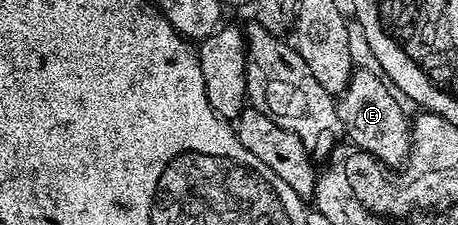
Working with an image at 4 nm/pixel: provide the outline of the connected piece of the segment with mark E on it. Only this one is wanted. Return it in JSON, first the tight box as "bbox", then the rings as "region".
{"bbox":[336,69,411,170],"region":[[[358,69],[336,105],[348,141],[351,140],[358,151],[367,152],[396,170],[402,168],[411,155],[411,122],[398,99],[378,73]]]}

